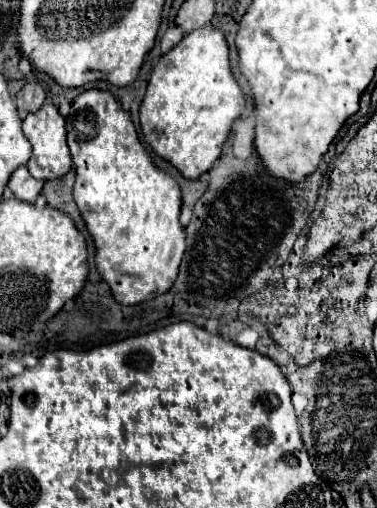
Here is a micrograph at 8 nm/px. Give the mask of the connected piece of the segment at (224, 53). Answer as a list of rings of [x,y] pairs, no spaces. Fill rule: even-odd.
[[[207,25],[187,33],[169,53],[165,53],[159,59],[159,63],[151,71],[147,93],[139,113],[141,113],[143,135],[147,143],[153,147],[153,151],[159,157],[167,159],[173,167],[177,167],[183,177],[197,179],[205,171],[209,171],[211,165],[219,159],[223,151],[223,143],[231,133],[231,125],[243,113],[243,109],[245,109],[245,95],[231,71],[229,45],[225,33],[217,27]]]

